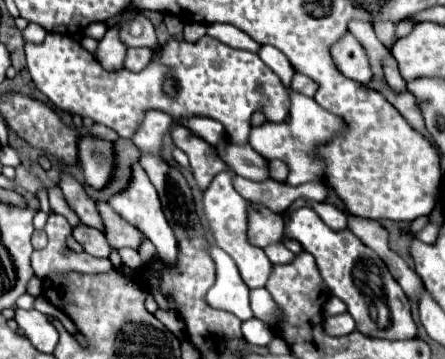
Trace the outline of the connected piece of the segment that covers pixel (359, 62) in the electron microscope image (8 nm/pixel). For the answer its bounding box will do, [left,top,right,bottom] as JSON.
[329,30,373,82]

